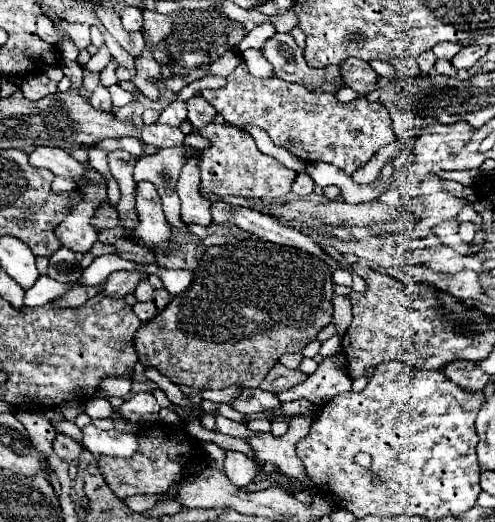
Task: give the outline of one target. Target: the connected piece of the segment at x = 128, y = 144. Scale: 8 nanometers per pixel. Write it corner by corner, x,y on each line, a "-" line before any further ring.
132,137
106,139
100,142
98,146
106,152
116,149
123,149
137,158
152,155
159,150
152,145
147,145
144,150
143,144
139,140

